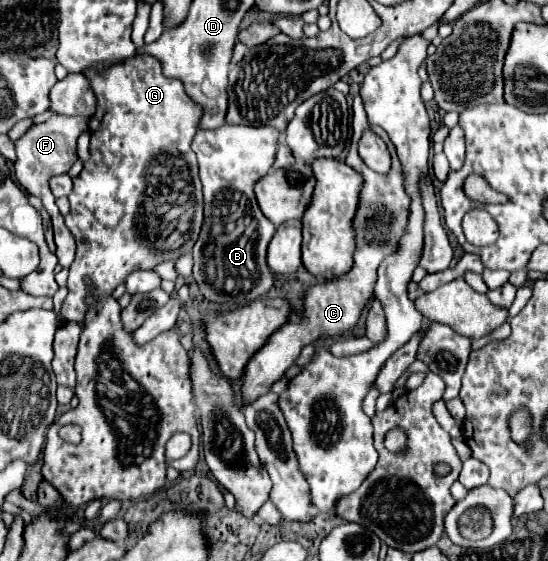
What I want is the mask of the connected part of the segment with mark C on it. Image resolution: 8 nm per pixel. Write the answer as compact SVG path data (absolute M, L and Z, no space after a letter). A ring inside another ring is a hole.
M354 97L352 111L354 111L354 115L352 115L354 137L352 137L352 147L348 151L346 163L350 167L354 167L358 173L364 173L364 189L360 195L360 209L358 209L356 221L354 221L354 231L356 231L354 267L350 269L350 273L338 277L336 281L330 281L324 285L314 285L312 289L308 289L306 303L304 303L306 305L304 319L302 321L288 321L284 327L280 327L268 339L268 345L264 345L256 353L256 357L250 359L250 363L246 365L246 371L244 371L244 385L242 385L242 397L246 399L246 403L254 401L260 395L266 395L270 385L274 381L278 381L288 367L294 365L294 361L300 355L304 345L310 345L310 343L314 343L326 335L346 335L354 329L356 321L362 315L366 301L374 295L372 291L374 291L374 283L376 283L378 265L382 263L382 259L386 255L390 255L396 249L398 239L402 237L402 233L406 229L408 213L410 213L410 199L404 191L404 177L402 177L400 161L396 157L396 149L394 149L388 133L384 133L384 129L368 123L360 97ZM366 129L374 131L378 137L384 139L384 143L388 143L388 151L392 155L392 167L386 175L372 171L370 167L366 167L362 163L362 159L358 159L358 141L362 137L362 131L366 131Z

